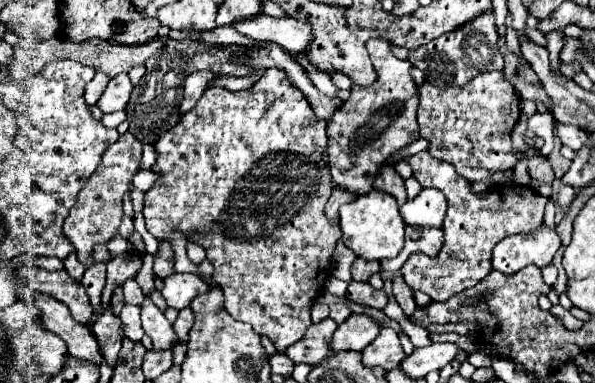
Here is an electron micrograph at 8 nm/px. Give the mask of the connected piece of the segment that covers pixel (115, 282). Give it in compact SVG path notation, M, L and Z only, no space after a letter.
M135 253L117 255L117 257L113 257L113 261L107 263L107 283L105 283L103 293L101 293L101 305L99 305L99 309L93 311L89 323L93 323L107 309L113 289L121 287L127 279L135 277L139 273L139 269L141 269L141 259L135 257Z

